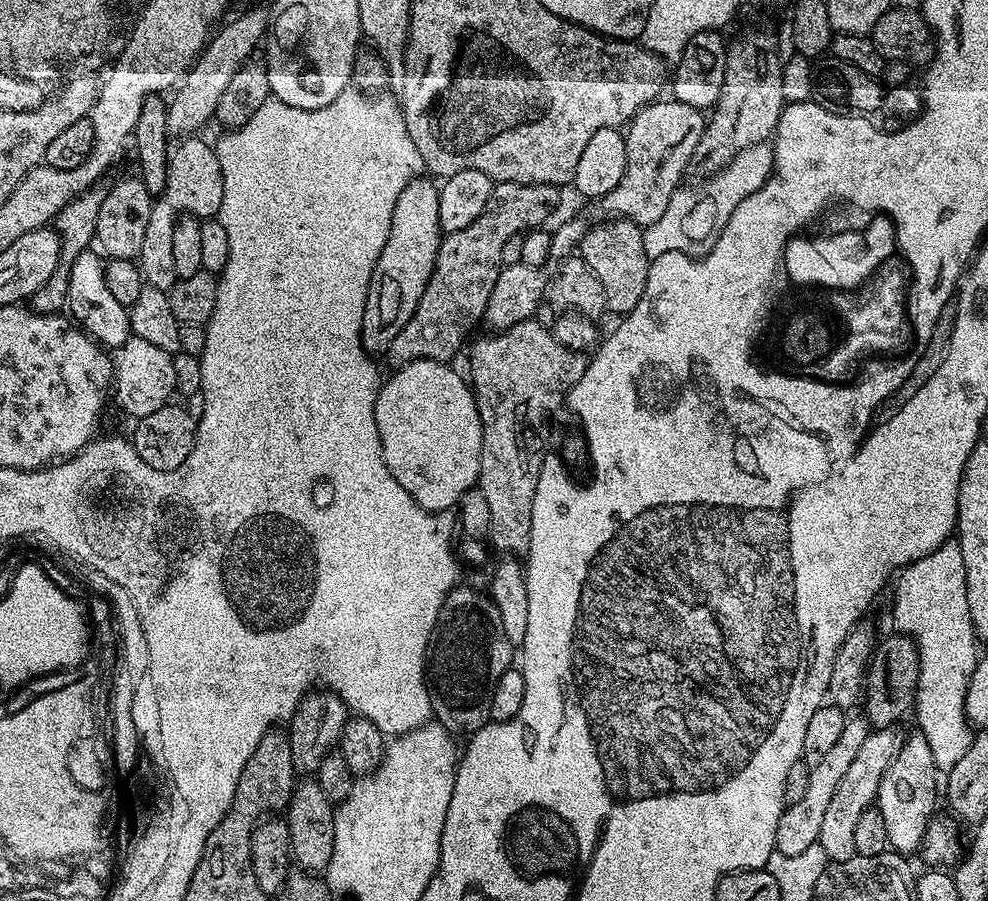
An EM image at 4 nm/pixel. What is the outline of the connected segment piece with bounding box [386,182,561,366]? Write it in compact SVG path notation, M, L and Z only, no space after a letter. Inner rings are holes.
M497 183L490 194L490 202L486 202L486 210L482 210L482 214L478 214L478 218L474 218L470 226L447 233L441 239L430 282L426 290L422 290L422 298L418 298L418 306L410 322L406 322L406 326L398 330L394 342L390 342L386 353L387 359L392 359L393 365L396 366L403 366L415 360L451 361L453 359L451 356L464 344L468 326L472 320L479 321L483 317L490 302L490 294L494 294L494 282L498 282L498 274L504 267L502 250L505 249L506 242L529 230L539 229L543 225L540 223L559 206L560 192L561 189L554 184Z

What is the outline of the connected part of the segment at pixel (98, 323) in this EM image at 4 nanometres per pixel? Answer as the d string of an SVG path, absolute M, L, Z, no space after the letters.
M92 250L84 252L68 268L66 308L71 319L93 340L99 342L105 349L119 350L132 336L132 327L128 321L128 309L122 306L122 302L115 300L110 286L106 286L105 261L99 255L96 257L94 252Z

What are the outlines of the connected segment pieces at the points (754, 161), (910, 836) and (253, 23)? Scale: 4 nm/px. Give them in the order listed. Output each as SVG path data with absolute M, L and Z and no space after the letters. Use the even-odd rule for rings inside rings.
M768 142L750 146L734 157L722 171L705 179L701 188L677 188L670 198L670 206L666 206L666 214L662 214L658 222L644 228L646 254L655 258L681 252L699 258L712 251L720 231L730 222L730 214L734 214L742 201L750 198L750 194L754 194L754 190L758 190L770 178L774 166L772 150L773 145Z
M912 730L909 736L903 737L886 774L882 774L875 802L875 807L879 808L886 822L888 848L899 852L905 858L911 857L911 852L921 851L928 822L937 811L936 776L938 777L938 769L934 762L934 754L930 754L930 745L922 733Z
M267 7L254 8L234 19L220 33L217 31L209 39L208 43L204 45L203 52L196 59L196 63L185 72L183 80L171 93L172 100L170 96L167 101L168 130L173 137L184 138L189 134L199 133L201 131L199 128L208 119L211 121L215 117L216 107L219 100L222 99L222 93L226 91L226 85L229 84L230 78L234 78L234 74L238 74L238 70L255 53L252 51L259 44L261 47L269 28L269 9Z

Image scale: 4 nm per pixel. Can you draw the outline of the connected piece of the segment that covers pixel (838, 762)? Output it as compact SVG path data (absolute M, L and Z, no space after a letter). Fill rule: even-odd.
M863 715L845 719L842 726L842 735L832 749L826 753L822 762L811 765L810 786L806 786L806 794L799 802L787 805L780 816L778 830L776 831L776 851L782 854L802 854L809 846L814 846L820 839L822 821L826 815L826 809L830 807L830 801L834 799L834 790L838 790L838 782L846 774L850 762L858 755L862 742L866 742L870 731L870 725Z

